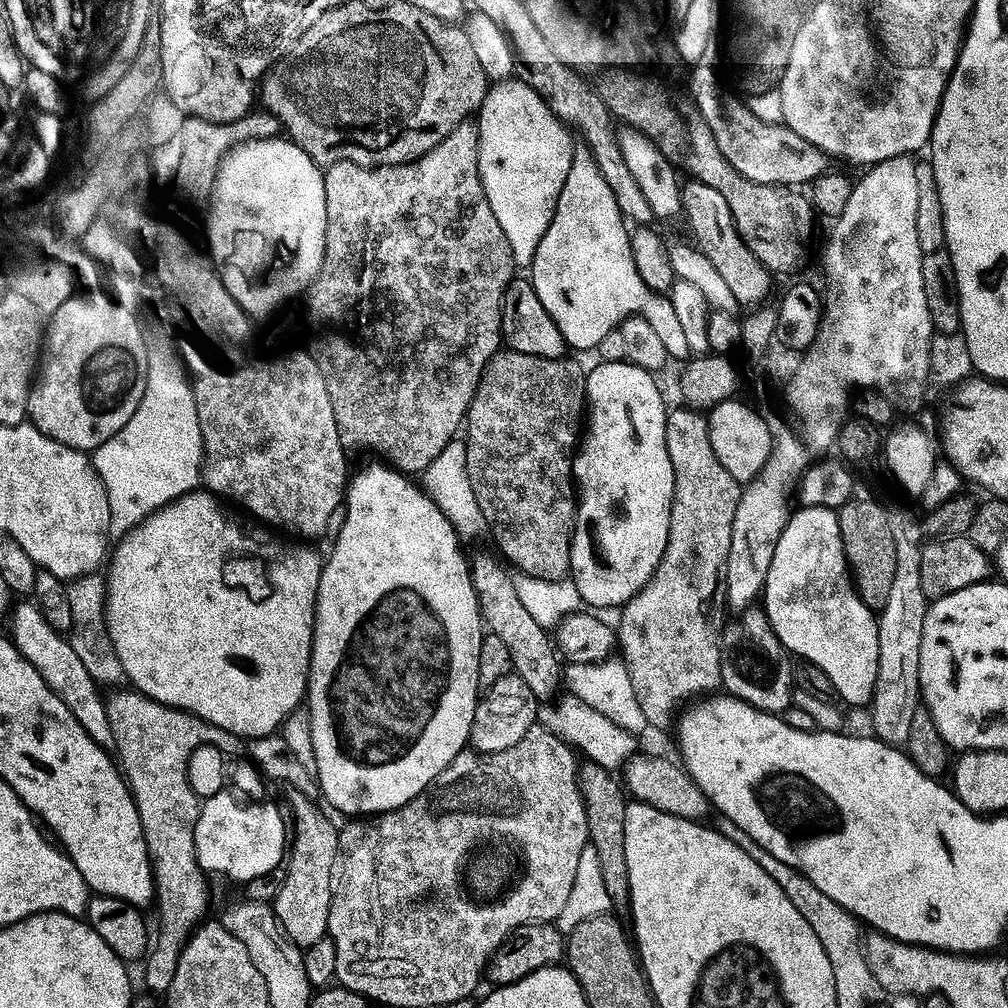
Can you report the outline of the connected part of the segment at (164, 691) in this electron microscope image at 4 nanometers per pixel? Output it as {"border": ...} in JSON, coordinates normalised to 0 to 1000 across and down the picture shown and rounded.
{"border":[[[195,486],[185,490],[181,494],[177,494],[172,500],[167,500],[161,505],[160,508],[153,509],[149,514],[145,514],[145,518],[141,518],[131,528],[128,528],[126,532],[122,533],[118,537],[119,540],[109,552],[109,563],[105,567],[106,581],[107,581],[107,596],[106,596],[106,608],[107,608],[107,625],[108,631],[112,635],[112,639],[115,642],[117,653],[119,654],[119,662],[122,670],[128,671],[131,674],[130,682],[134,686],[138,687],[142,690],[147,690],[151,694],[155,694],[157,697],[164,698],[165,701],[175,702],[178,705],[189,706],[198,713],[202,713],[205,717],[210,717],[214,721],[219,721],[220,724],[227,725],[228,728],[236,729],[243,736],[249,736],[256,733],[262,733],[265,730],[273,730],[281,723],[284,712],[288,712],[288,708],[292,708],[292,704],[299,701],[303,697],[306,689],[306,671],[310,667],[310,636],[313,629],[313,599],[315,598],[315,589],[317,588],[317,578],[319,577],[319,569],[321,568],[321,561],[323,559],[322,553],[317,553],[313,548],[313,543],[307,542],[302,538],[294,538],[289,544],[286,540],[281,540],[278,536],[273,536],[270,531],[265,527],[262,528],[245,528],[236,517],[230,512],[225,512],[222,509],[223,501],[219,499],[215,493],[211,492],[209,488],[205,486]]]}

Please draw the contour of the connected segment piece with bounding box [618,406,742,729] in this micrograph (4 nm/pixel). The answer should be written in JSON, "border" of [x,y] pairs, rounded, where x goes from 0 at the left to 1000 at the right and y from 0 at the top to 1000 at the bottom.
{"border":[[[682,403],[668,404],[664,408],[661,446],[665,450],[671,475],[665,534],[653,565],[642,581],[624,599],[618,600],[613,618],[613,643],[616,648],[619,646],[617,654],[623,660],[625,677],[629,677],[633,700],[637,700],[637,708],[641,708],[641,716],[648,723],[663,722],[666,718],[668,721],[672,717],[673,707],[680,699],[699,688],[709,688],[715,682],[718,656],[716,619],[714,623],[716,576],[720,571],[728,514],[732,510],[736,491],[735,477],[730,476],[728,470],[716,462],[712,450],[708,450],[702,413],[697,408]]]}

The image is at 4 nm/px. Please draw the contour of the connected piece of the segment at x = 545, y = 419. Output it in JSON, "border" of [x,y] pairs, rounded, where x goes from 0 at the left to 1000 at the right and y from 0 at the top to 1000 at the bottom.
{"border":[[[497,347],[482,363],[462,414],[462,466],[483,523],[492,531],[495,551],[513,568],[538,575],[563,575],[567,566],[567,535],[573,507],[569,457],[583,400],[581,365],[567,356],[530,355]]]}

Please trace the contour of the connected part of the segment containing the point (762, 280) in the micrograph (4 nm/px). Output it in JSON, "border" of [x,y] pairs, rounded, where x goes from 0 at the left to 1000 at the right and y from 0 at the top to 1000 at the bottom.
{"border":[[[683,179],[678,182],[676,186],[676,198],[678,200],[678,213],[682,215],[685,224],[688,230],[688,234],[692,237],[690,240],[692,247],[699,252],[699,254],[708,262],[712,271],[719,277],[721,283],[729,292],[733,303],[740,304],[740,302],[748,302],[746,304],[757,303],[758,299],[766,290],[766,278],[768,278],[767,271],[762,269],[757,261],[746,250],[745,246],[741,244],[740,239],[736,236],[733,226],[727,216],[724,204],[714,191],[709,189],[692,180]]]}

